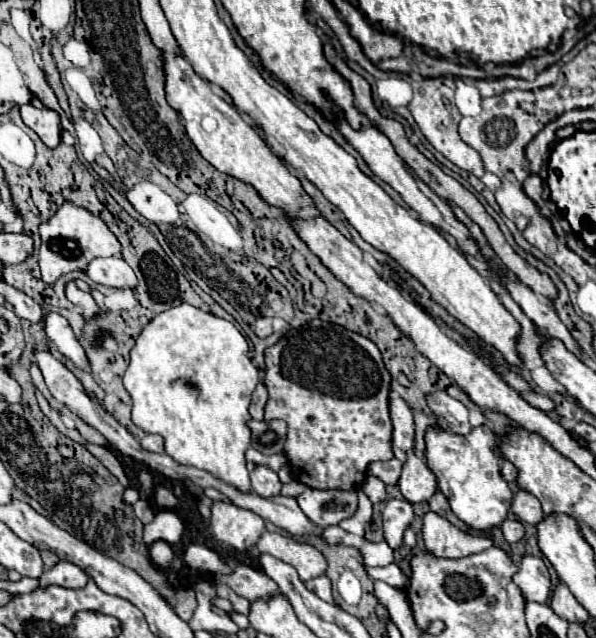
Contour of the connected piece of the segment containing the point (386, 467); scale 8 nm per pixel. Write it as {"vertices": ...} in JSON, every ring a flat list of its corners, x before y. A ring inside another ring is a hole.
{"vertices":[[391,458,385,462,371,462,367,470,369,474,381,478,385,484,397,484,397,478,401,474,401,462,397,458]]}

